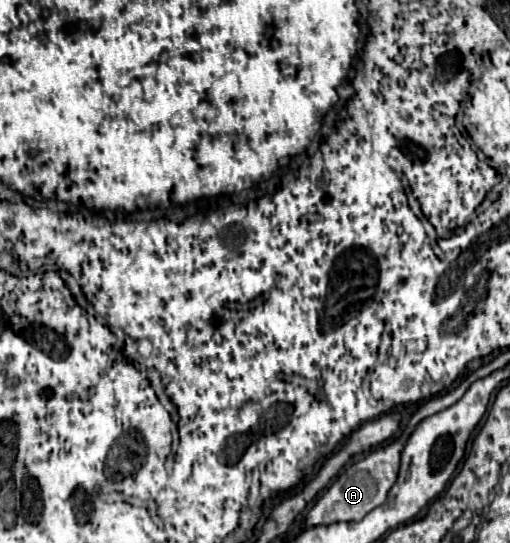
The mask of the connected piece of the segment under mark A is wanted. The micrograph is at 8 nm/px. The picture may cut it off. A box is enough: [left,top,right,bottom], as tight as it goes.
[306,440,406,526]

